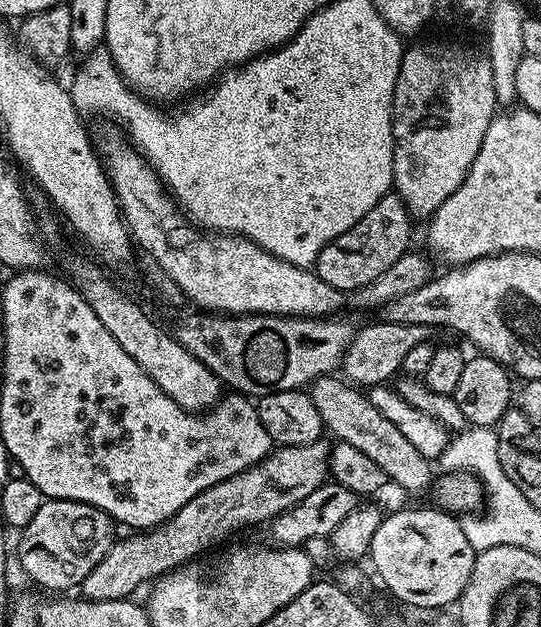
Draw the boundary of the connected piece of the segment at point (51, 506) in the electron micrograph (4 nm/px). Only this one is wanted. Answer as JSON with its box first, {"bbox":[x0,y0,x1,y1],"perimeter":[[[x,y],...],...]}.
{"bbox":[17,499,115,590],"perimeter":[[[45,499],[39,511],[35,511],[35,519],[20,530],[17,561],[22,571],[45,589],[76,590],[112,547],[115,540],[113,529],[113,518],[99,507],[67,499]]]}

